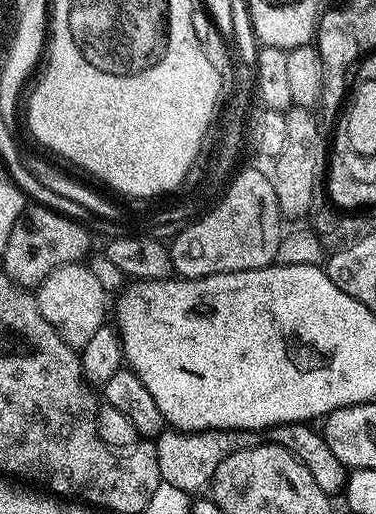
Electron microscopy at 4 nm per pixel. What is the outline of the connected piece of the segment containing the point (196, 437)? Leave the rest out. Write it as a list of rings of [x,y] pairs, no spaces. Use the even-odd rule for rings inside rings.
[[[174,429],[164,430],[163,434],[154,440],[157,449],[157,465],[161,469],[161,480],[169,485],[177,485],[177,489],[181,489],[181,485],[178,483],[187,483],[187,492],[195,493],[195,483],[200,483],[203,488],[206,488],[211,482],[213,473],[217,473],[217,465],[221,465],[221,461],[225,461],[225,457],[229,457],[241,449],[259,447],[264,441],[264,436],[258,431],[196,431],[188,433]]]

